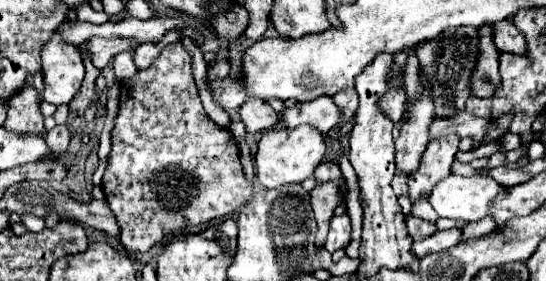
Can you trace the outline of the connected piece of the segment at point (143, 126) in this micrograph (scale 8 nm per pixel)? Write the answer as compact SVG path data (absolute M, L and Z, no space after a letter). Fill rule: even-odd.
M180 41L166 45L148 69L122 81L120 87L120 113L112 129L112 151L102 189L122 229L120 241L128 251L150 251L166 235L230 215L248 201L252 183L244 177L236 139L206 115L192 77L192 55Z

